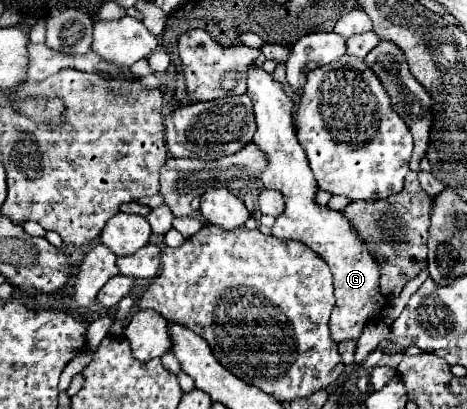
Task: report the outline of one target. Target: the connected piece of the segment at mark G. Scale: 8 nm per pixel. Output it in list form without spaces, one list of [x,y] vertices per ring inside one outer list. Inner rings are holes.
[[[252,65],[248,69],[248,97],[254,103],[256,115],[256,133],[252,143],[266,157],[268,167],[262,171],[260,181],[266,189],[276,189],[284,195],[286,209],[276,219],[272,231],[280,239],[296,239],[310,247],[318,257],[324,257],[332,275],[334,275],[334,293],[336,309],[330,317],[330,339],[338,345],[342,341],[356,341],[362,335],[366,323],[374,323],[382,317],[388,299],[380,295],[380,265],[376,257],[368,251],[362,237],[354,231],[344,213],[330,207],[320,207],[316,203],[318,185],[304,157],[304,149],[298,143],[294,125],[292,125],[292,101],[282,91],[282,85],[272,79],[272,73]],[[380,295],[380,297],[378,297]]]

